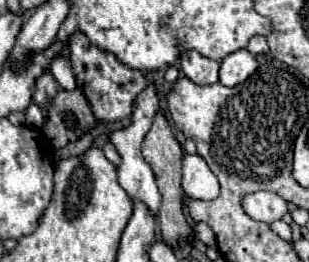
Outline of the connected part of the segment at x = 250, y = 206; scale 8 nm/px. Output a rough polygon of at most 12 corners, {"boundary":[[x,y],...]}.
{"boundary":[[274,192],[242,196],[244,212],[258,222],[280,220],[288,212]]}

